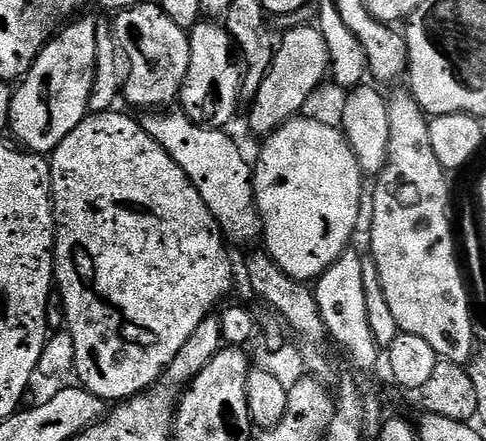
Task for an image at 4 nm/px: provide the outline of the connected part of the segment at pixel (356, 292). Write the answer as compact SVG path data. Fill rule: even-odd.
M352 247L346 249L331 267L315 282L315 292L319 311L323 315L323 323L327 327L332 344L343 349L353 360L357 369L373 371L376 361L383 350L375 343L375 335L371 335L371 323L367 319L367 294L363 292L363 257Z

